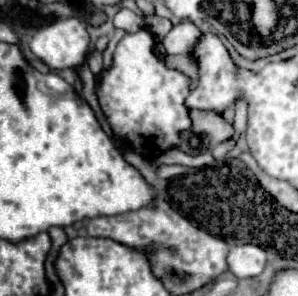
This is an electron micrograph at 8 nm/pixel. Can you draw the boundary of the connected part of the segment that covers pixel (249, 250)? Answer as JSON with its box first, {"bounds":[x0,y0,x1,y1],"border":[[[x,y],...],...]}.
{"bounds":[228,244,266,278],"border":[[[254,244],[236,246],[228,254],[228,268],[236,278],[258,276],[266,266],[266,252]]]}

